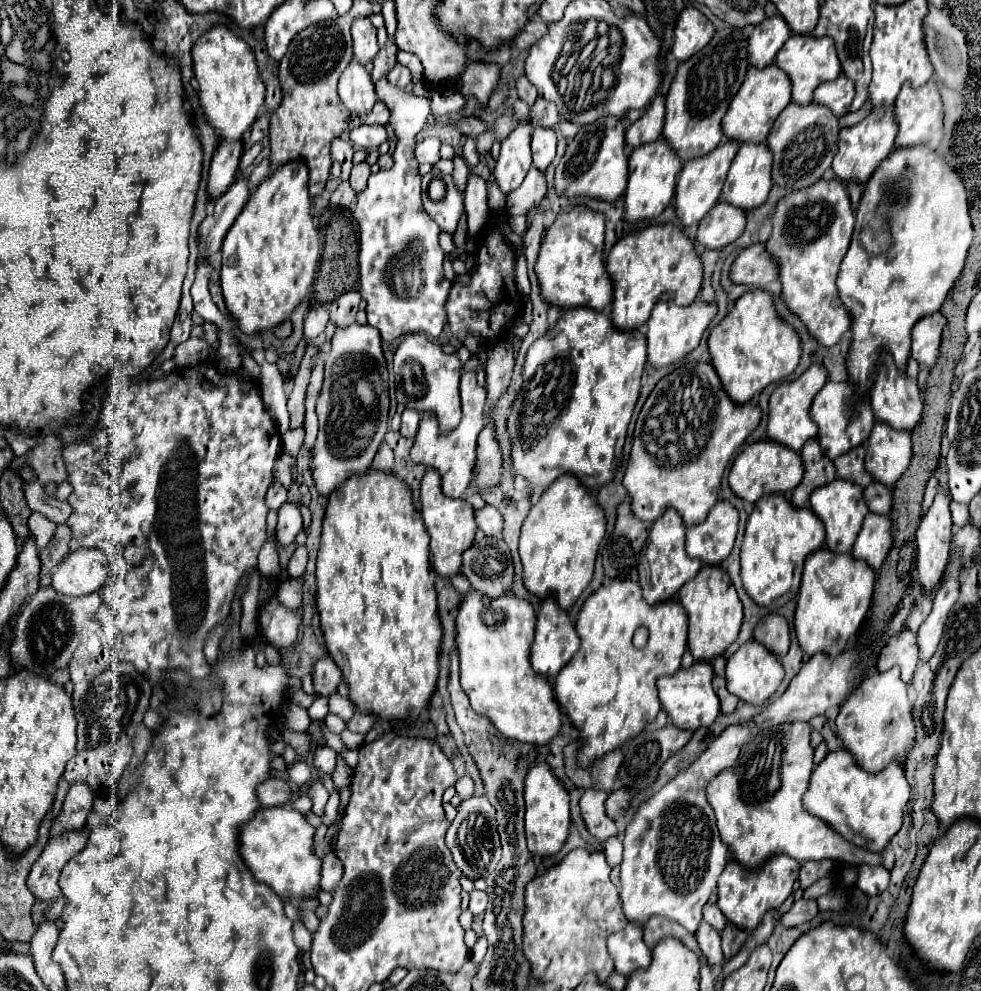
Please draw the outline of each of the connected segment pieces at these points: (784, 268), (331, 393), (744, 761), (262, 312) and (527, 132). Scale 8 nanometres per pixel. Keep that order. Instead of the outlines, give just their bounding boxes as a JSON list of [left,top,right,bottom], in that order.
[[766,177,854,347],[310,323,388,497],[706,721,880,869],[222,161,322,333],[496,121,534,195]]

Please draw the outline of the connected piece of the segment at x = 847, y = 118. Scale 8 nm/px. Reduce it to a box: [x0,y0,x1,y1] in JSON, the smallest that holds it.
[840,101,872,127]

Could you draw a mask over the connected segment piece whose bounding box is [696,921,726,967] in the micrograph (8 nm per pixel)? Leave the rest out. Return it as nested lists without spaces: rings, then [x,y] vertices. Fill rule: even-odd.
[[[702,921],[700,927],[698,927],[698,931],[696,931],[696,939],[698,939],[698,945],[700,945],[702,953],[706,955],[710,967],[720,967],[720,965],[724,965],[726,959],[722,957],[720,933],[718,933],[716,929],[712,929],[706,921]]]

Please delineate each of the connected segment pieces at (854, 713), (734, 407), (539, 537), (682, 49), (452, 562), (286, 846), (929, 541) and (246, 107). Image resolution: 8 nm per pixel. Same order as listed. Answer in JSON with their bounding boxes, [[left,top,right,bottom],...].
[[836,667,916,773],[622,361,762,525],[520,477,606,609],[672,7,716,61],[420,469,476,577],[240,805,322,899],[916,483,952,589],[192,25,266,139]]

